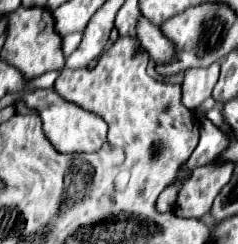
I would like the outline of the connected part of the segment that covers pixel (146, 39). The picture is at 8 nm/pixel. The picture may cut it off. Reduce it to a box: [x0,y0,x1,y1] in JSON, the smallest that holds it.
[137,17,177,65]

